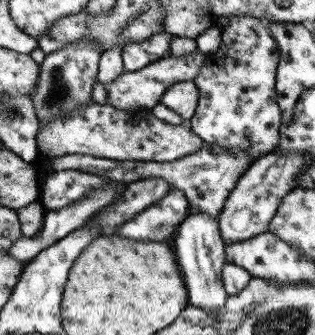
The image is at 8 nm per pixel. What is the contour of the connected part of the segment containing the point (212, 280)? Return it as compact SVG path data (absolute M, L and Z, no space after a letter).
M198 212L188 215L177 227L174 237L174 251L188 290L189 306L202 309L206 314L222 310L229 295L222 285L221 271L227 263L225 244L220 236L220 221L208 214Z

